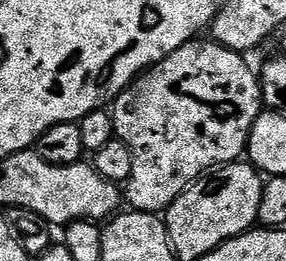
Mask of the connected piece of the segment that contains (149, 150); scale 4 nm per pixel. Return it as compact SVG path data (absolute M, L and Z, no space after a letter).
M196 39L186 41L177 51L173 51L165 59L161 59L151 68L143 70L113 102L113 116L115 119L115 136L124 141L133 151L133 175L125 182L125 201L132 210L137 213L162 214L167 210L186 189L198 181L204 173L210 173L212 169L218 169L221 165L230 165L238 162L246 154L247 140L253 131L253 123L257 123L260 113L264 112L263 93L259 90L259 79L256 70L247 66L247 57L241 53L235 53L219 44L214 39Z

